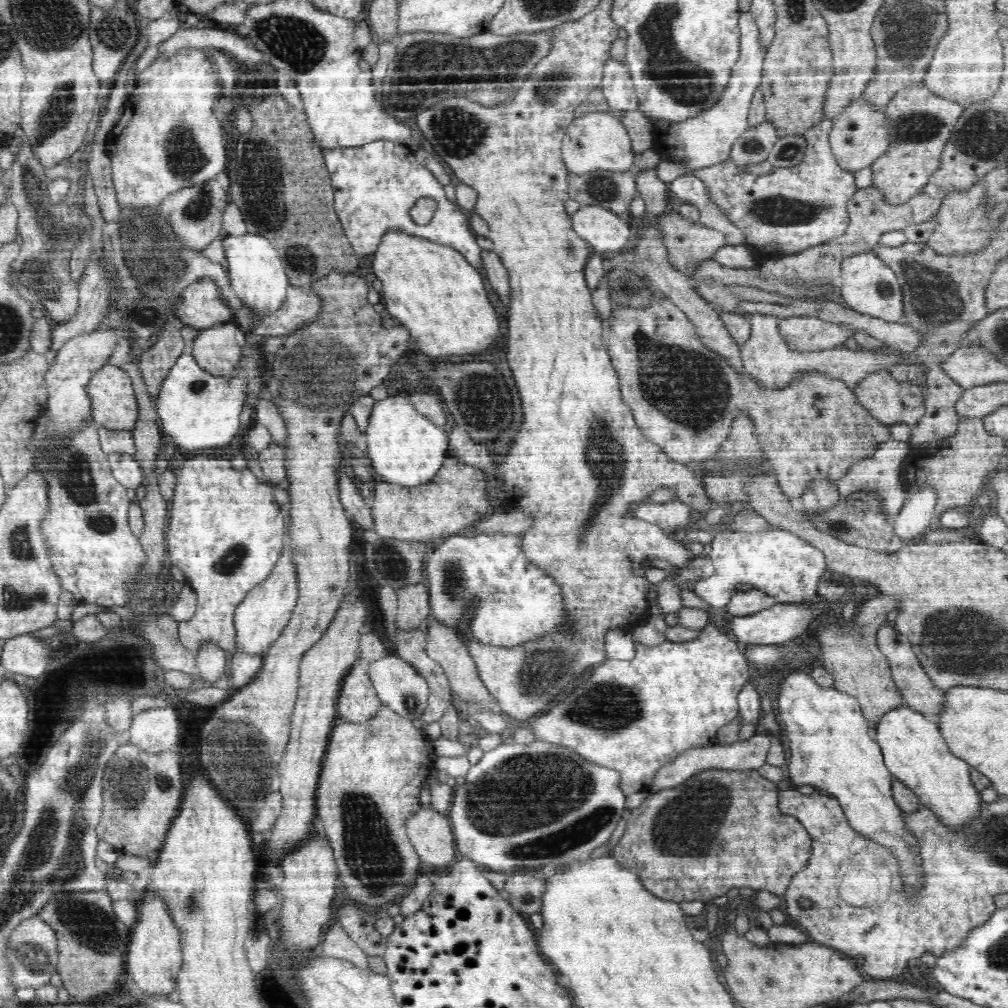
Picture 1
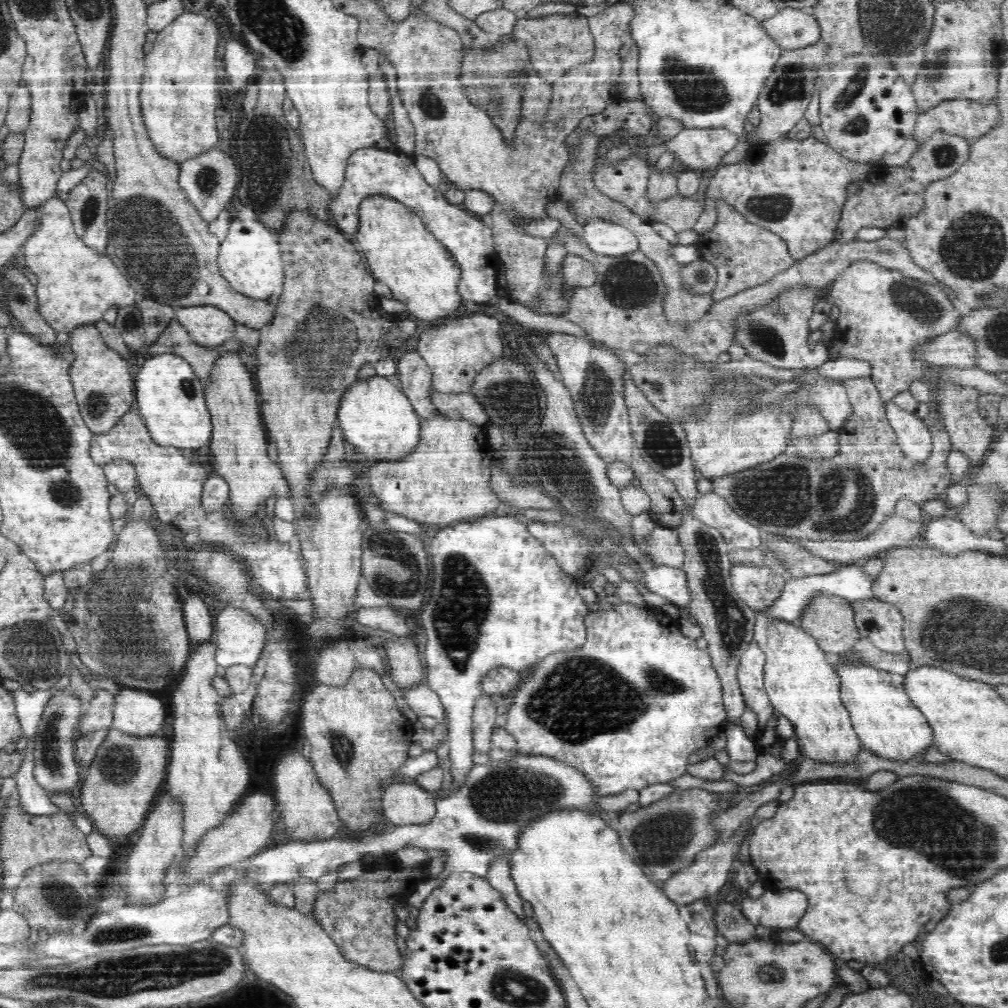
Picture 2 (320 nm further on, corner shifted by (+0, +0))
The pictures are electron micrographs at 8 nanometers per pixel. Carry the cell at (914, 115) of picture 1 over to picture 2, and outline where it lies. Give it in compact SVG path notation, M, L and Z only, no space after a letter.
M994 97L990 104L982 104L982 101L971 101L970 99L945 100L930 110L919 112L913 138L916 145L921 147L930 136L943 131L950 135L965 136L970 144L976 143L994 128L998 123L998 116L997 97Z

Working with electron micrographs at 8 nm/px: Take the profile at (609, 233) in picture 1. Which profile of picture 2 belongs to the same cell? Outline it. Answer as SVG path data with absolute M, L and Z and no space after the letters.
M588 218L583 224L583 237L600 256L623 258L639 250L638 237L630 229L602 218Z

